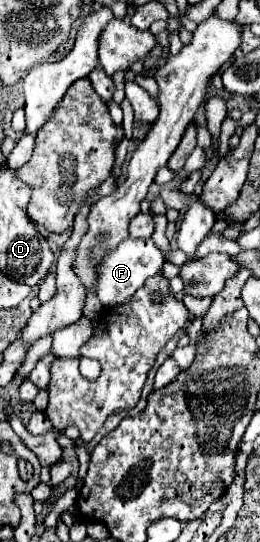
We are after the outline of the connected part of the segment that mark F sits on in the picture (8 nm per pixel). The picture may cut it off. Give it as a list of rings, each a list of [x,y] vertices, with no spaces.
[[[125,239],[121,247],[117,247],[113,253],[105,255],[101,265],[97,267],[99,279],[97,279],[97,297],[103,306],[114,307],[126,303],[133,297],[133,293],[143,287],[145,279],[161,271],[163,267],[163,255],[159,247],[153,243],[153,239]]]

